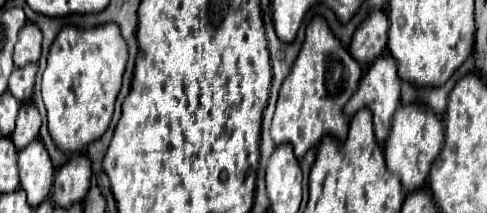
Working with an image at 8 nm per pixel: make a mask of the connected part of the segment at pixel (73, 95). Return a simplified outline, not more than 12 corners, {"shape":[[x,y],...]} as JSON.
{"shape":[[61,29],[41,89],[49,135],[85,153],[107,131],[127,43]]}

